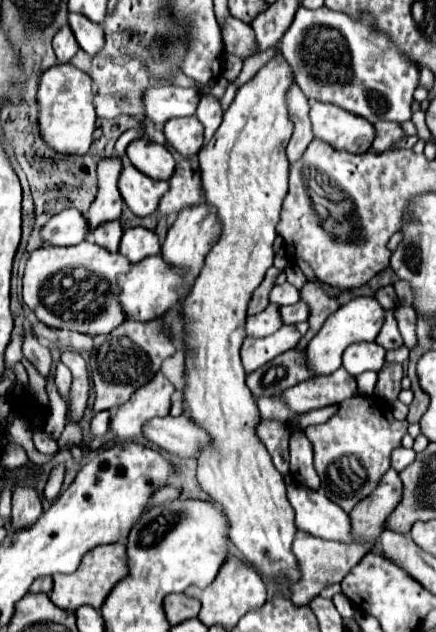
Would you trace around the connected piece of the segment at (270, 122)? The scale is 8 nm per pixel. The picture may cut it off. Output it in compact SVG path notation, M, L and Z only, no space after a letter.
M277 56L267 62L247 84L237 90L235 100L227 108L221 126L207 146L199 150L199 166L205 188L205 200L217 208L223 232L217 244L205 256L205 264L183 302L185 310L185 388L183 402L189 408L189 418L201 426L209 438L211 446L203 448L197 458L197 480L201 488L223 506L231 524L231 540L239 554L257 568L259 574L277 580L281 586L295 582L299 578L297 560L291 552L291 544L295 538L293 524L293 508L287 500L285 482L275 466L271 464L271 456L263 442L257 436L257 426L261 422L259 410L253 394L245 384L245 370L241 366L239 350L245 340L245 318L247 304L255 288L263 282L267 268L273 266L273 242L275 242L275 226L279 222L281 204L287 194L287 174L289 162L285 148L291 140L293 124L287 116L285 94L291 86L291 66Z

